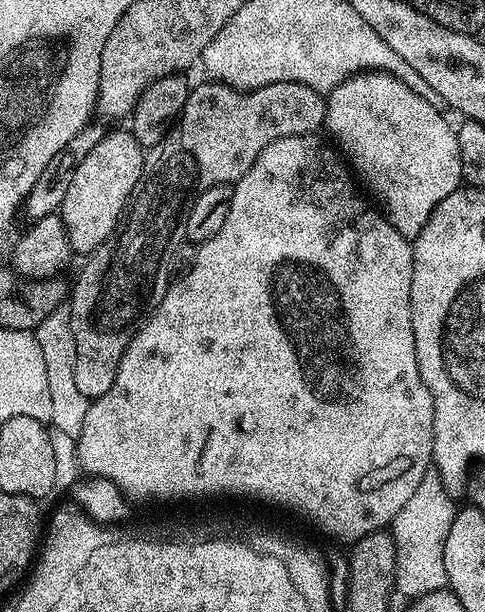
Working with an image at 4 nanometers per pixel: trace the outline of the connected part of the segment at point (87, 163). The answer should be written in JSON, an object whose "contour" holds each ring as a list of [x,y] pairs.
{"contour":[[[109,130],[106,131],[102,141],[92,147],[87,158],[84,158],[83,162],[79,162],[71,174],[71,182],[63,194],[63,202],[59,209],[61,221],[67,230],[69,247],[74,253],[93,252],[113,231],[113,235],[118,231],[119,221],[126,211],[129,198],[141,180],[145,157],[146,153],[143,151],[141,143],[133,137],[132,131],[113,132],[113,130]]]}

